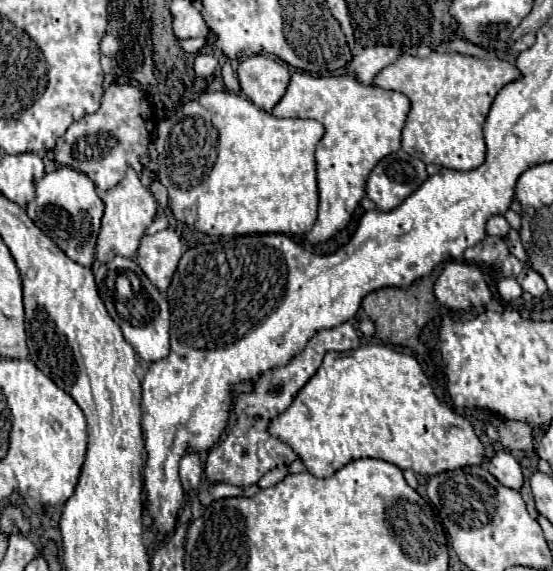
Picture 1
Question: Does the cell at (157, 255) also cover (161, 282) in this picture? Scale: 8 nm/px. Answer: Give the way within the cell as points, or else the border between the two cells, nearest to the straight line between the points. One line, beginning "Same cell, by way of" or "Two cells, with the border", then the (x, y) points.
Same cell, by way of (149, 269)

